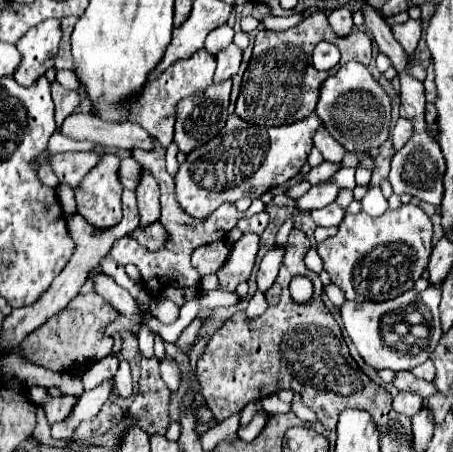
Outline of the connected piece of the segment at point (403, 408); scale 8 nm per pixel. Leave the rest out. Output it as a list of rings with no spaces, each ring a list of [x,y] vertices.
[[[399,391],[399,395],[393,399],[393,409],[407,417],[413,417],[415,413],[419,413],[421,407],[423,407],[423,399],[417,393]]]

